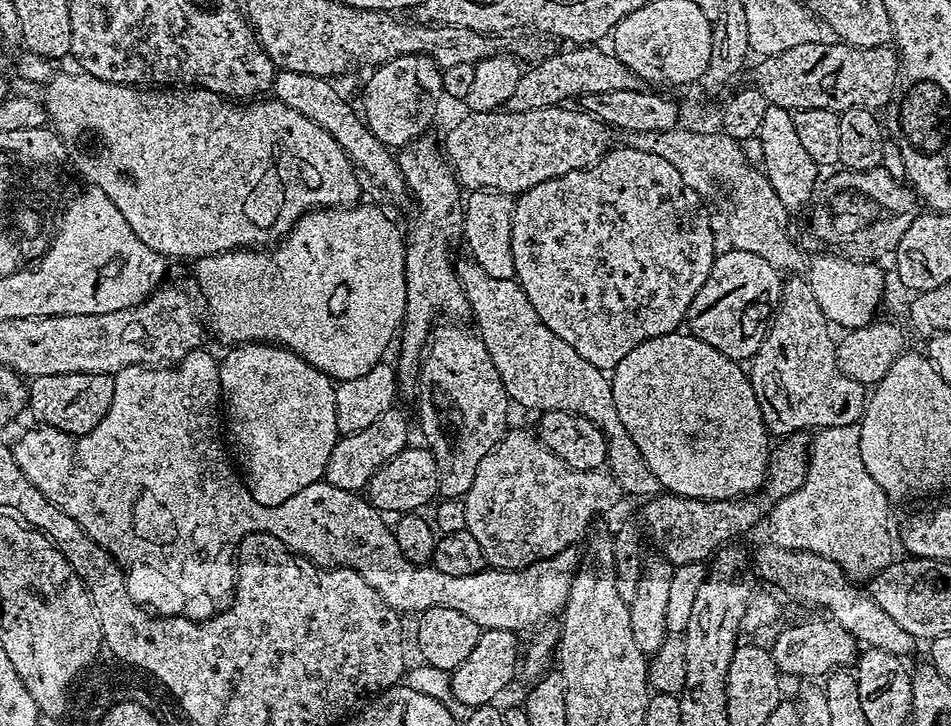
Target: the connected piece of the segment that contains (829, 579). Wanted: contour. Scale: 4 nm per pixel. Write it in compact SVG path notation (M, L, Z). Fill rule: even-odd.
M764 542L756 553L751 553L750 564L759 579L761 576L766 583L781 588L790 599L825 608L828 611L825 613L843 630L848 630L857 645L865 649L877 648L886 654L908 658L918 647L916 637L906 634L906 630L902 630L902 626L898 626L898 622L894 622L894 618L890 618L890 614L886 614L886 610L882 610L861 587L849 580L838 562L830 562L830 558L822 558L813 552L795 552Z

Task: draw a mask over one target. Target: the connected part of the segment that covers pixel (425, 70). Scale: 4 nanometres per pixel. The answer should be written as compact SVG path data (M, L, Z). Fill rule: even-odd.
M402 55L377 65L371 72L373 74L364 86L360 105L362 119L369 131L392 150L399 150L425 135L429 131L436 102L443 93L442 74L431 57Z

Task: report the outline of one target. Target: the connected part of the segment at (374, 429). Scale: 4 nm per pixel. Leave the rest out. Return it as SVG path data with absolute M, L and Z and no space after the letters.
M394 406L378 418L366 430L358 430L358 434L340 436L334 450L330 450L330 462L326 462L324 480L338 490L346 490L357 494L367 489L370 478L374 478L376 471L390 458L394 458L401 450L409 447L408 420L399 412L399 407Z

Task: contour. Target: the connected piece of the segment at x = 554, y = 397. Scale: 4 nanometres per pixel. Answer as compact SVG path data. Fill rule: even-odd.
M471 258L457 259L455 268L458 282L465 291L470 319L472 318L476 323L474 331L486 346L486 350L494 362L494 370L498 370L498 374L502 378L502 386L506 390L509 401L513 405L521 404L524 408L536 408L537 413L573 412L594 422L594 426L598 426L598 430L602 430L608 443L606 468L621 493L625 497L644 496L643 498L661 495L662 489L658 478L654 478L654 474L650 470L650 466L646 466L638 446L634 446L634 438L630 438L630 434L626 434L626 426L622 426L622 418L618 418L618 406L614 406L612 381L606 375L605 369L586 362L586 358L582 358L578 354L578 350L574 350L574 346L562 342L562 338L554 335L544 325L542 318L538 318L534 306L530 306L530 298L526 298L526 294L515 279L490 278L490 274L486 274L486 270L482 270L482 266L478 266L476 261Z

